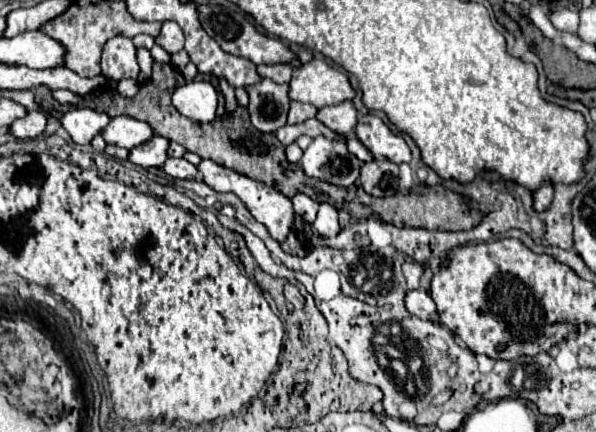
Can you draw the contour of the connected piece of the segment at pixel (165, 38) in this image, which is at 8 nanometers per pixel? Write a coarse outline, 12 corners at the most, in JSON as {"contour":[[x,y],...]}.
{"contour":[[163,23],[155,39],[167,53],[183,49],[183,31],[177,23]]}

